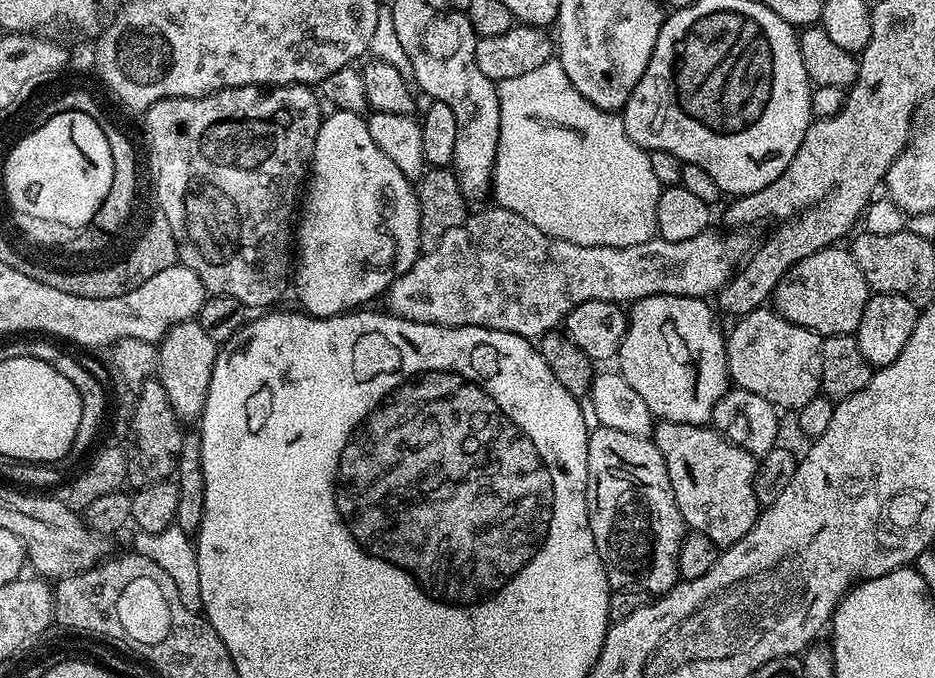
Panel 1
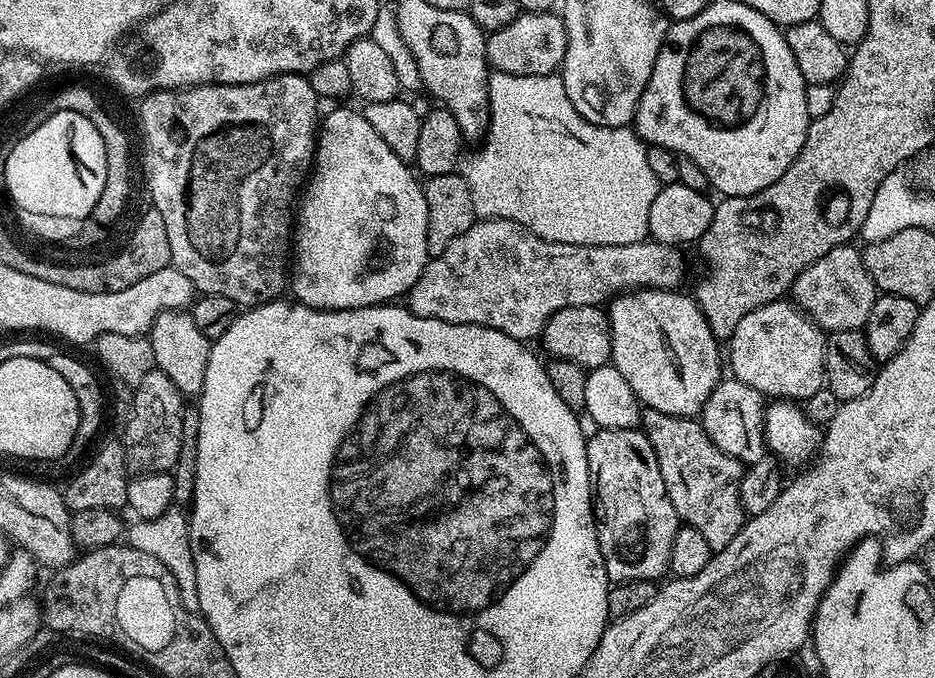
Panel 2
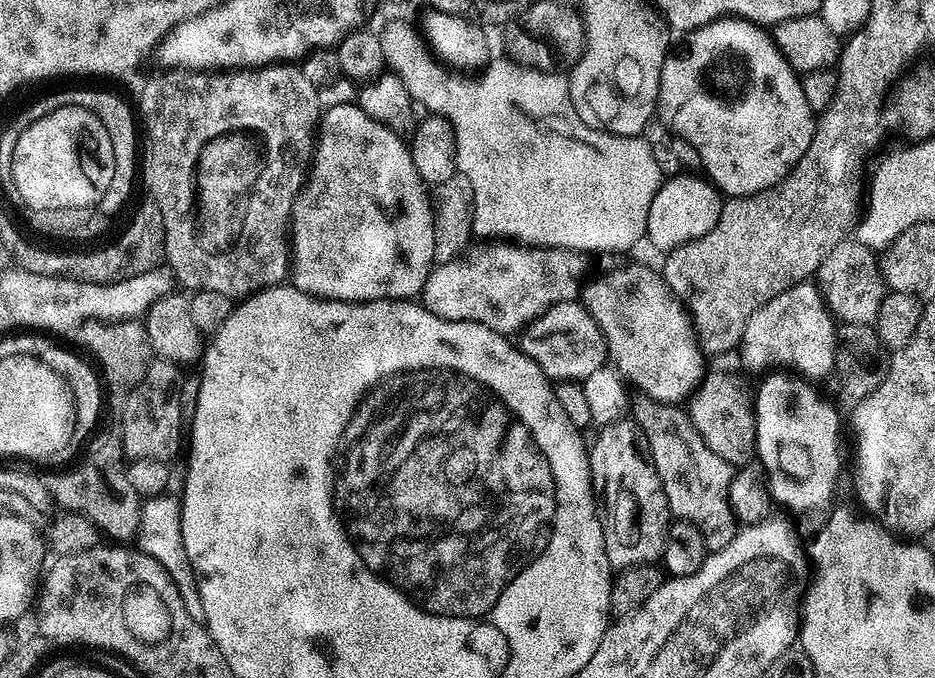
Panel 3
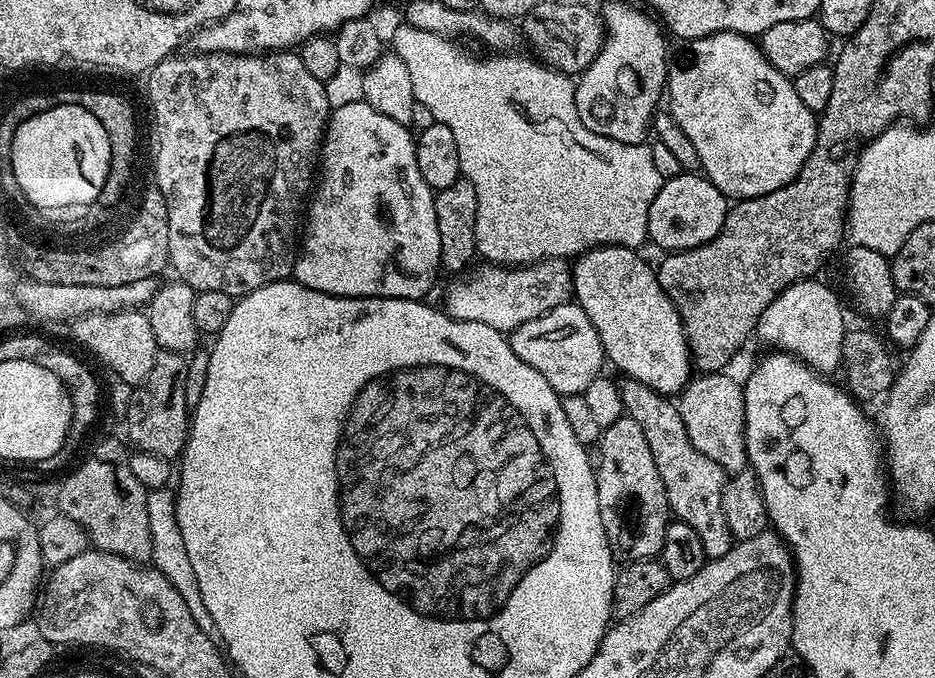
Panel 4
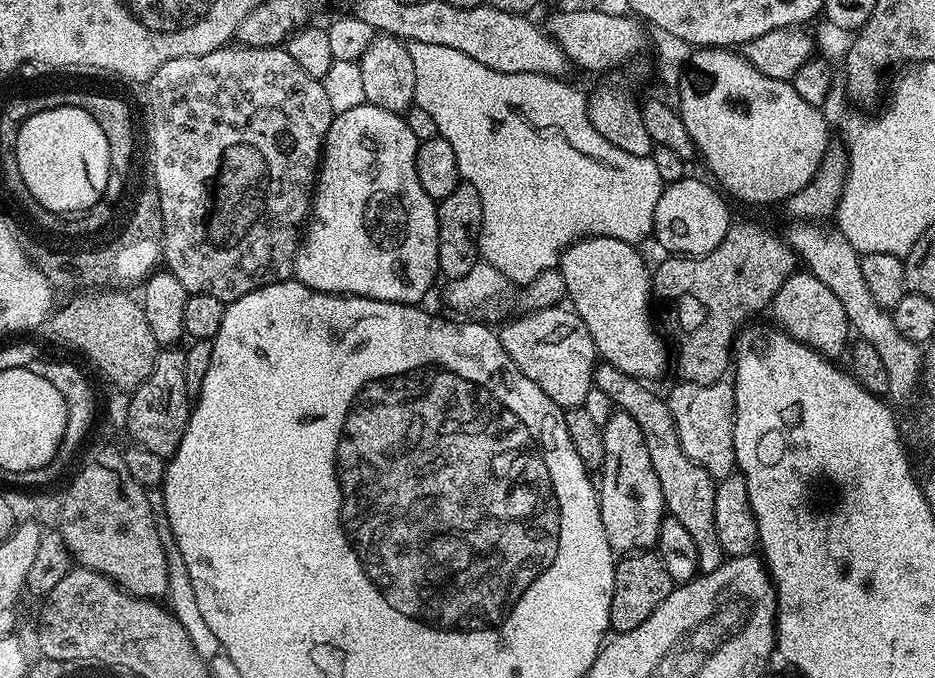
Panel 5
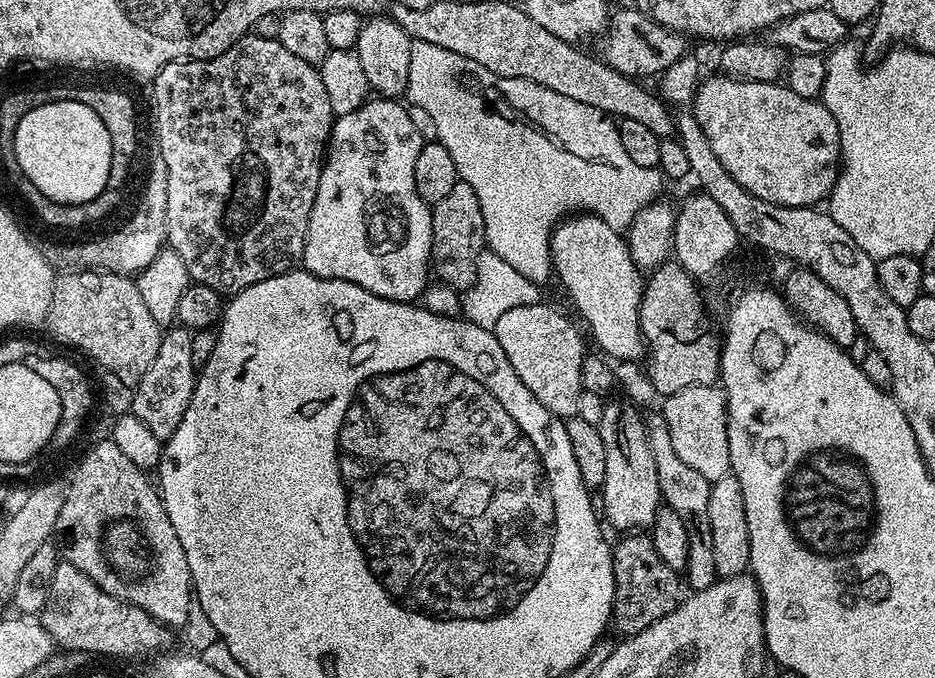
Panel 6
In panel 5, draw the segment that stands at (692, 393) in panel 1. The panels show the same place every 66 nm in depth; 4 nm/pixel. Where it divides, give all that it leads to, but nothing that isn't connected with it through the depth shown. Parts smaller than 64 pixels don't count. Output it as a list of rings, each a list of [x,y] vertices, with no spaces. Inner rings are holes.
[[[586,236],[560,253],[558,271],[566,282],[571,307],[594,338],[597,357],[626,374],[649,378],[667,370],[669,345],[666,340],[664,345],[652,325],[652,272],[644,265],[640,251],[637,245],[618,238]]]

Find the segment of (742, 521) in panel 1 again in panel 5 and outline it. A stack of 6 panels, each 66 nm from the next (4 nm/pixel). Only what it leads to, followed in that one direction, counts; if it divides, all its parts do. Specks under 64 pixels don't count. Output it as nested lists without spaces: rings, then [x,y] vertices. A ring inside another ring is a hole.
[[[600,362],[596,366],[594,386],[609,396],[617,409],[623,410],[638,422],[646,438],[646,450],[650,450],[650,462],[654,465],[654,474],[658,474],[658,486],[662,486],[662,498],[667,515],[678,518],[682,526],[694,537],[698,546],[698,566],[700,572],[713,572],[724,563],[726,557],[722,542],[718,540],[718,530],[714,524],[714,494],[717,481],[712,479],[701,464],[695,464],[680,448],[678,430],[674,418],[668,409],[667,399],[663,395],[651,392],[645,381],[639,376],[631,376],[618,366]]]

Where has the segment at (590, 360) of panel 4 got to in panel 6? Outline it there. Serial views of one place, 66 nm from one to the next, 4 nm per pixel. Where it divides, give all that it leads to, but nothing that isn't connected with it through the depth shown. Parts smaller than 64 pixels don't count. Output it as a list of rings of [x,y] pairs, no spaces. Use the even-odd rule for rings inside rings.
[[[544,303],[514,306],[514,310],[506,310],[506,314],[498,318],[494,331],[498,346],[502,346],[506,358],[510,358],[510,366],[514,366],[514,374],[522,378],[526,390],[530,390],[530,394],[534,394],[534,398],[538,398],[538,402],[542,402],[553,417],[567,418],[575,416],[578,410],[584,387],[582,362],[586,349],[576,329],[577,321]]]

